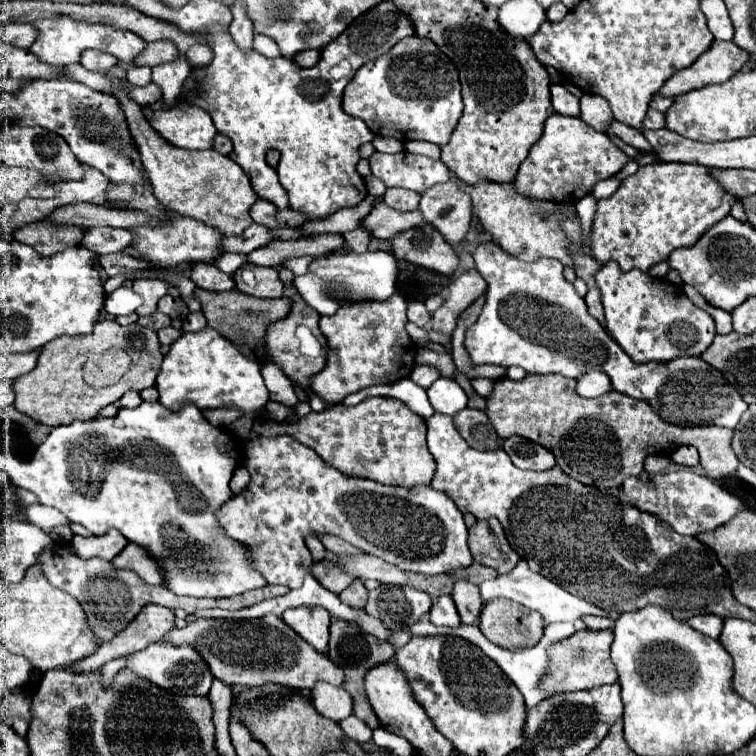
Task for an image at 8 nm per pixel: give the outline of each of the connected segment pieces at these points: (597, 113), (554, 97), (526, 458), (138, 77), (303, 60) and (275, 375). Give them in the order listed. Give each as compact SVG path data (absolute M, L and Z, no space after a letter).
M585 93L581 97L581 119L597 131L607 131L615 117L609 109L609 103L603 97Z
M551 85L551 103L555 113L565 117L579 117L580 104L575 95L571 95L563 85Z
M509 437L503 443L505 453L511 457L511 461L521 469L533 469L533 471L547 471L555 467L553 453L543 449L541 445L527 441L523 437Z
M131 67L127 71L127 81L131 85L147 85L151 83L151 69L149 67Z
M309 49L303 53L297 53L293 59L299 67L313 67L319 61L319 51L317 49Z
M265 363L261 367L261 375L263 375L263 381L265 381L269 393L271 393L271 401L279 401L287 407L293 407L297 403L293 383L289 381L289 377L285 377L285 373L281 371L279 365Z

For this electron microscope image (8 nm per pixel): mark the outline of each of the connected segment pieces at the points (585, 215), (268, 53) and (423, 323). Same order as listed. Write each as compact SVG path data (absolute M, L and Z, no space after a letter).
M585 195L583 199L579 199L575 203L575 209L577 209L577 215L581 217L581 223L583 223L583 241L585 241L585 251L589 255L589 229L591 229L591 221L593 221L593 215L595 215L595 199L591 195Z
M255 35L253 49L259 51L261 55L265 55L265 57L279 57L281 55L275 41L271 37L267 37L267 35Z
M411 301L409 307L407 307L407 317L411 323L419 325L419 327L427 327L429 325L429 319L431 319L431 313L427 311L425 303L421 301Z

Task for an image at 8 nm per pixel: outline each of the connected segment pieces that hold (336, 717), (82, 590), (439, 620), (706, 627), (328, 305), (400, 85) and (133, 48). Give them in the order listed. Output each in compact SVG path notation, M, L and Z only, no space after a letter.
M317 681L317 685L313 685L311 689L311 701L313 701L313 707L329 717L331 721L343 721L351 715L351 695L343 689L343 687L337 687L337 685L329 685L325 681Z
M59 543L51 549L45 549L39 557L39 563L45 565L43 573L49 579L51 585L67 591L69 595L73 595L81 607L85 609L87 621L91 625L91 629L95 631L95 635L99 637L99 641L111 641L115 633L119 633L121 629L125 629L133 617L141 611L141 607L145 607L147 603L155 603L155 605L163 605L169 609L185 609L187 613L195 613L199 609L211 609L211 607L221 607L221 609L243 609L249 605L255 605L263 599L271 599L277 595L285 595L289 591L289 587L281 587L281 585L265 585L261 589L255 591L245 591L237 597L231 599L193 599L193 597L177 597L173 595L167 587L159 585L159 587L151 587L145 585L145 581L141 581L135 573L131 571L115 571L113 565L109 561L103 559L79 559L73 557L73 553L69 553L69 543Z
M443 595L433 603L433 607L429 611L429 619L431 619L433 625L447 625L447 627L461 625L459 613L457 613L455 603L449 595Z
M697 615L697 617L689 619L687 623L693 629L697 629L697 631L701 631L713 639L719 639L719 635L723 631L723 617L717 617L717 615Z
M341 251L331 253L327 257L313 259L307 267L305 275L297 275L293 279L293 287L305 299L309 307L313 307L319 315L333 315L339 307L361 301L387 301L395 293L397 281L397 261L393 253L387 251Z
M409 37L399 41L389 53L365 63L357 69L355 77L349 81L343 93L343 111L351 117L359 117L367 123L367 127L375 135L395 137L399 141L431 141L435 145L449 143L451 133L457 127L457 121L463 113L463 101L461 101L461 85L459 85L459 73L455 65L445 57L445 53L439 51L439 47L421 37Z
M53 17L53 19L41 19L35 21L33 25L37 25L37 41L33 41L33 45L29 47L29 51L33 55L37 55L39 61L49 63L49 65L69 65L69 63L77 63L81 53L85 49L99 49L105 53L115 55L119 61L131 65L131 61L143 51L145 41L131 33L131 31L121 31L113 25L105 25L105 23L87 23L87 21L77 21L73 17Z

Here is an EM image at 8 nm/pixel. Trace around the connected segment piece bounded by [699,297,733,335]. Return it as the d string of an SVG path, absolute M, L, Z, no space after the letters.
M701 297L701 301L699 301L699 307L701 307L703 311L707 311L707 313L713 317L719 335L727 335L727 333L733 331L733 325L731 325L731 313L727 313L727 311L723 311L723 309L717 309L717 307L709 305L703 297Z

